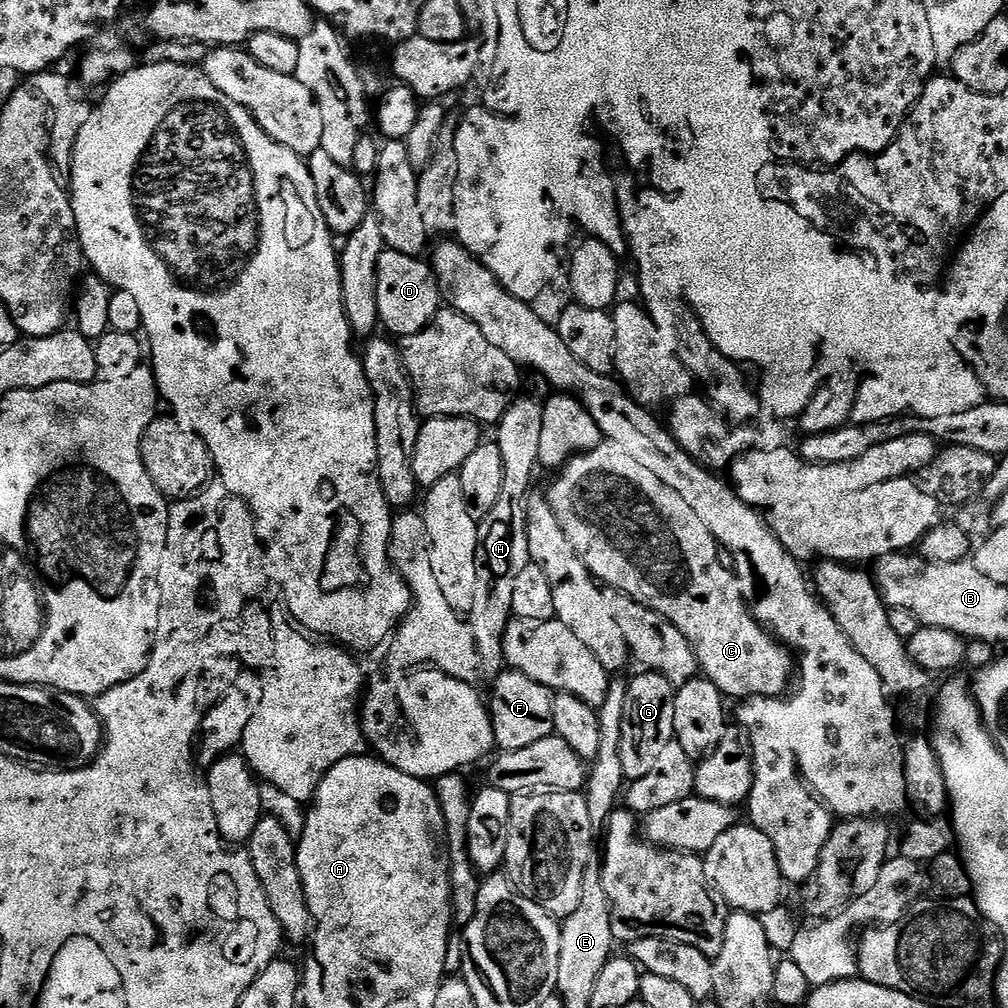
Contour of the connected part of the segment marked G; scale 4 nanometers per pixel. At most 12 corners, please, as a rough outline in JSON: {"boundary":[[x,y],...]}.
{"boundary":[[647,670],[627,681],[625,781],[674,738],[676,688]]}

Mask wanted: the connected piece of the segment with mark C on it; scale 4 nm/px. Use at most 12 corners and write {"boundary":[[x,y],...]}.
{"boundary":[[601,442],[546,491],[597,581],[682,632],[725,697],[783,697],[702,518]]}

